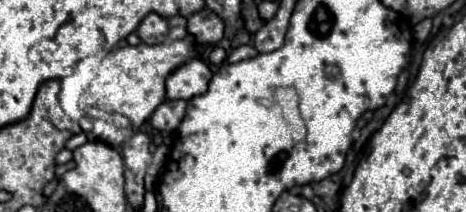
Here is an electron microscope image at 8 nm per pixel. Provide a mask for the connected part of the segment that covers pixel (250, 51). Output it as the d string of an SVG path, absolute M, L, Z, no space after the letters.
M240 45L236 47L230 55L228 55L228 63L236 63L236 61L242 61L242 59L250 59L250 57L256 57L258 51L252 47L252 45Z

